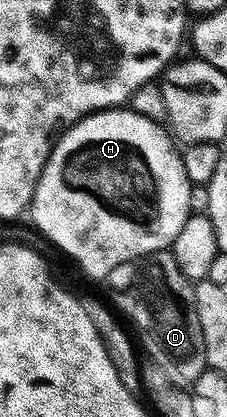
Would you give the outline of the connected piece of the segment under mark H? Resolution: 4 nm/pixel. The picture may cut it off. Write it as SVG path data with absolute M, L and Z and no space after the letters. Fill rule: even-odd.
M111 108L108 110L95 110L93 114L87 114L86 117L81 118L81 120L78 121L76 125L70 127L70 129L62 131L60 137L57 139L57 141L55 141L54 147L52 147L52 149L50 150L48 160L46 161L46 163L44 164L44 168L42 169L42 175L40 176L40 180L38 181L38 183L36 184L36 188L34 189L34 200L30 204L28 218L31 218L31 220L34 221L35 228L38 229L39 232L42 233L43 236L51 242L52 245L59 246L59 248L62 249L68 257L74 258L75 264L78 265L79 268L82 269L88 277L102 278L102 280L109 279L112 268L116 268L116 264L135 262L137 258L143 258L143 256L145 256L146 254L151 254L152 252L156 252L157 250L165 250L167 248L173 247L174 241L176 240L176 235L180 233L180 228L184 228L184 220L188 220L190 218L191 211L189 208L189 190L191 187L191 182L188 178L188 174L185 172L182 154L179 153L178 150L177 152L174 151L174 146L176 147L176 142L171 135L171 131L167 129L167 127L161 122L153 122L152 120L148 120L146 116L140 116L139 114L137 114L136 111L129 108Z

